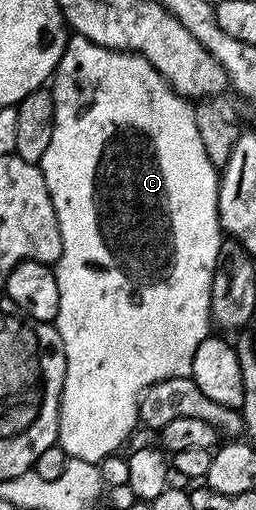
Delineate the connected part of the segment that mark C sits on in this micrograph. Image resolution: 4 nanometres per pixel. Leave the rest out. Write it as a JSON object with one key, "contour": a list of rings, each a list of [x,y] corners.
{"contour":[[[71,36],[68,37],[67,47],[57,64],[49,89],[55,101],[53,136],[49,140],[49,148],[45,148],[45,156],[41,156],[41,160],[37,165],[40,172],[45,176],[45,188],[49,188],[49,196],[53,200],[53,212],[57,212],[57,224],[61,228],[61,256],[53,264],[53,269],[57,276],[57,292],[61,292],[61,304],[57,304],[57,316],[53,325],[59,331],[61,340],[65,344],[65,360],[67,363],[65,364],[65,384],[63,385],[61,404],[59,405],[59,440],[57,444],[67,454],[68,459],[76,458],[77,460],[85,460],[98,464],[103,458],[108,458],[109,455],[122,451],[124,449],[122,447],[123,441],[134,432],[135,426],[138,427],[140,425],[139,395],[161,380],[191,377],[193,356],[197,353],[197,344],[201,344],[201,340],[205,340],[212,333],[210,289],[213,286],[214,269],[217,268],[218,252],[225,239],[223,225],[219,223],[219,180],[221,174],[213,164],[213,160],[209,160],[209,152],[205,152],[205,140],[201,140],[201,128],[197,128],[195,106],[188,99],[178,94],[176,90],[173,90],[171,85],[161,76],[161,72],[157,72],[157,68],[153,68],[153,64],[149,64],[147,58],[134,52],[110,50],[101,44],[93,44],[93,40],[88,38]]]}

